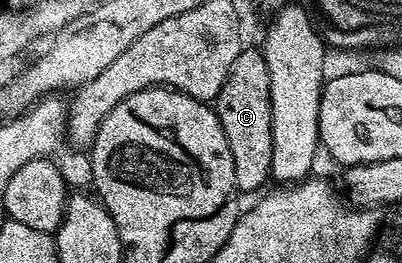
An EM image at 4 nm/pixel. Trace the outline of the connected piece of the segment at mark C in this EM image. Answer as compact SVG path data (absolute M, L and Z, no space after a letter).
M242 47L239 58L235 58L235 62L227 74L227 82L223 82L223 90L219 90L215 101L215 111L223 126L227 146L231 146L231 158L234 162L238 193L245 194L245 192L257 191L260 193L266 187L264 184L270 183L271 180L270 166L271 154L273 153L273 143L271 142L271 74L267 74L265 53L260 47Z

